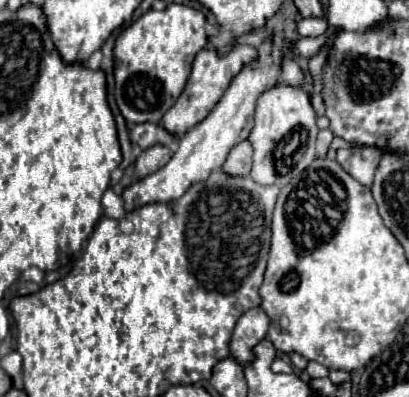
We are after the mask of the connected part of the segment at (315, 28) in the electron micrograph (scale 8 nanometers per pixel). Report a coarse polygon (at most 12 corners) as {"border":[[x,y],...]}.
{"border":[[307,17],[297,23],[301,35],[317,37],[327,29],[325,17]]}

